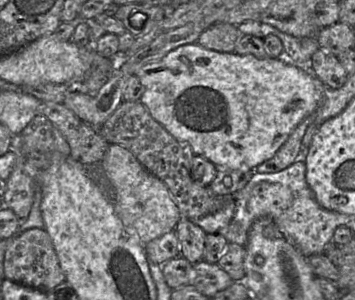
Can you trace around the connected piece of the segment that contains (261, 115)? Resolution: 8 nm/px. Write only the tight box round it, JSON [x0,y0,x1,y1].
[136,43,328,171]

